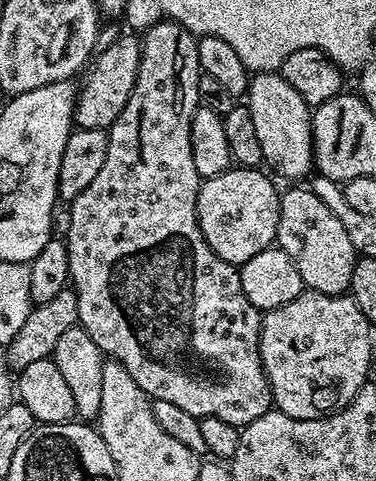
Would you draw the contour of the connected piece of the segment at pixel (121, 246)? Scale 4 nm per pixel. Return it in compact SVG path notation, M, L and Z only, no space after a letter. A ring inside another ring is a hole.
M163 19L151 27L144 28L141 39L141 60L139 73L135 77L135 85L131 89L131 97L127 105L123 105L123 113L108 128L107 158L103 160L103 169L99 174L68 204L69 228L63 232L67 245L67 265L69 266L69 281L72 291L78 299L77 322L82 329L99 345L102 356L112 362L121 363L127 373L143 389L146 395L153 399L171 401L183 409L183 413L191 413L199 420L207 417L219 417L219 421L227 421L231 425L243 428L251 421L263 417L273 407L273 390L261 364L261 316L251 301L247 301L247 293L243 293L243 281L240 270L234 264L223 261L207 245L197 220L197 198L202 185L199 169L195 169L195 161L191 158L191 117L195 117L201 102L199 97L199 77L203 74L199 65L199 49L197 39L186 27L174 23L172 19Z

